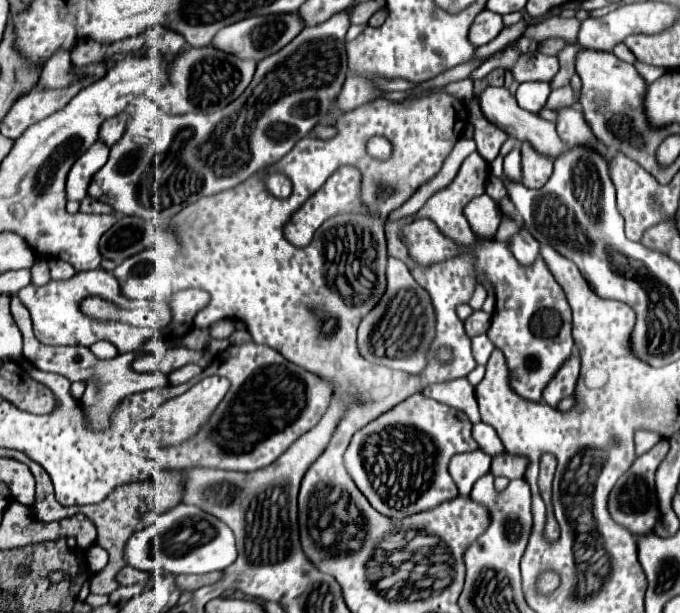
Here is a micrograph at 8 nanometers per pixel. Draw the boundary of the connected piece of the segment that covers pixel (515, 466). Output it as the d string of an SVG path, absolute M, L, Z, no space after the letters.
M501 452L501 454L493 456L491 474L493 476L507 476L509 480L523 478L523 474L527 470L527 464L529 464L529 460L525 456L511 454L511 452Z

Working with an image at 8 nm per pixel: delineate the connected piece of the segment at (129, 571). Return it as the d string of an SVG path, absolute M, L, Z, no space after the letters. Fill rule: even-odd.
M125 566L119 574L117 574L117 580L121 586L131 586L131 584L137 584L137 582L143 582L147 584L151 578L149 572L141 572L141 570L135 570L133 566Z

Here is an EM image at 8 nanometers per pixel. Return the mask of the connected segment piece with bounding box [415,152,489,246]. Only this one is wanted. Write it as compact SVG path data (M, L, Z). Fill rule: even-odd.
M477 152L469 154L469 156L465 158L465 162L461 164L461 168L459 168L455 180L453 180L449 186L445 186L443 190L435 192L435 194L425 202L425 206L415 214L415 218L429 218L429 220L433 220L433 222L437 224L439 230L443 230L443 234L447 234L447 236L463 236L463 244L465 244L465 246L473 246L473 244L475 244L475 234L473 234L471 226L467 226L467 218L465 218L465 214L463 214L463 208L465 208L473 198L477 198L477 196L481 196L481 194L485 192L485 182L487 182L487 178L489 178L489 164L487 164Z

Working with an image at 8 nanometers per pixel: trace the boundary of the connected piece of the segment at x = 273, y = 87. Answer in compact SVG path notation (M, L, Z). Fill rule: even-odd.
M345 12L331 16L323 24L307 26L293 42L289 42L289 46L281 48L277 54L263 58L257 64L257 72L247 90L229 106L217 112L191 112L173 116L165 114L151 100L137 100L137 104L129 110L127 128L121 142L111 148L107 164L93 176L87 190L89 196L111 204L119 214L125 216L139 216L141 204L143 208L155 206L161 218L173 218L193 200L197 202L203 196L235 188L237 184L253 176L259 168L279 162L297 144L297 140L305 138L327 116L331 104L339 96L349 72L345 50L347 30L349 18ZM137 136L145 138L147 144L139 146L135 142Z

